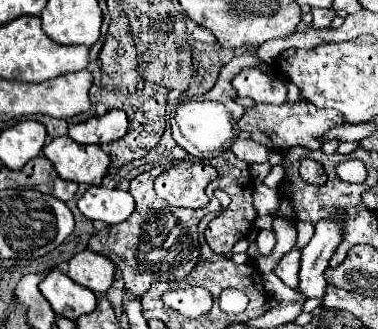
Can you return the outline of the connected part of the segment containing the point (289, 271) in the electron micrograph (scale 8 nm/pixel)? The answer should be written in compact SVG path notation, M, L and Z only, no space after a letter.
M295 247L283 255L283 259L275 269L275 275L293 289L297 289L297 283L299 283L299 261L301 261L301 251Z

